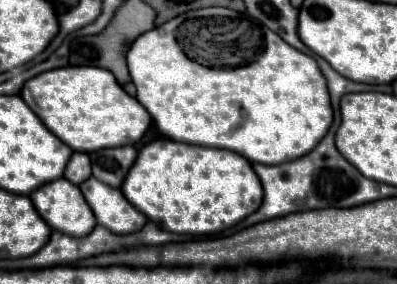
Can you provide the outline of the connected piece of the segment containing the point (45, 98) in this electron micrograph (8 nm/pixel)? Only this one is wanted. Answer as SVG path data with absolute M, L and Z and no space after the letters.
M67 65L39 73L21 87L21 97L49 131L73 151L91 153L105 147L135 145L151 125L145 107L125 93L111 71L101 67Z

